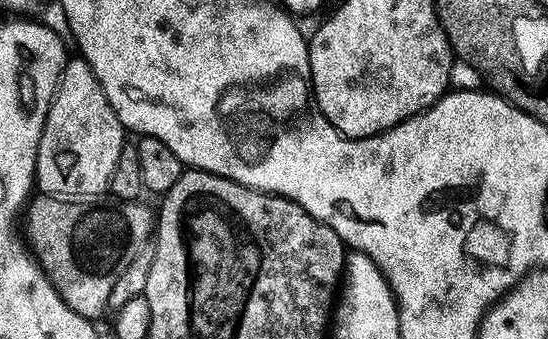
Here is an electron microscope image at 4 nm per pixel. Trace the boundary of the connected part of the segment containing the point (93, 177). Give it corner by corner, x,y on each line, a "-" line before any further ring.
82,58
68,59
63,68
63,76
55,89
55,97
47,111
43,123
43,133
39,139
39,149
35,159
35,179
40,193
64,198
99,198
111,187
111,175
117,166
117,158
125,143
125,129
115,117
115,111
109,106
103,88
97,82
93,70

